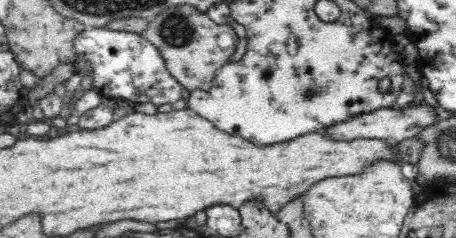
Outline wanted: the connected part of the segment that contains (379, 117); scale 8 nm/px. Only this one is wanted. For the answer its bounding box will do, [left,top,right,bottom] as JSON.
[318,102,437,144]

